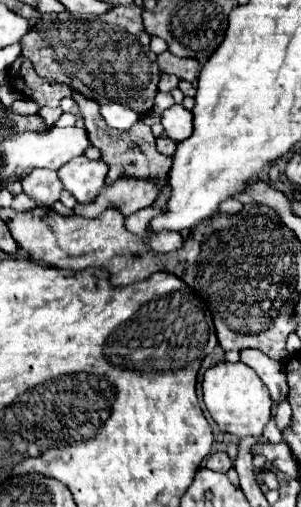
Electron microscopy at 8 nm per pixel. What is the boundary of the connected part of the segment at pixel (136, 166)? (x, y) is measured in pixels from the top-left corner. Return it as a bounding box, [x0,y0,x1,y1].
[73,93,171,205]

